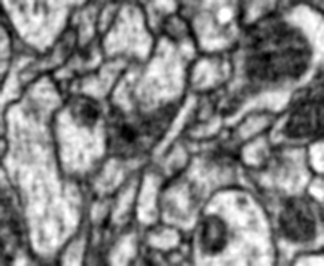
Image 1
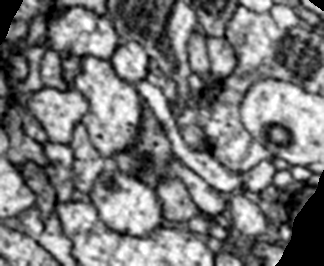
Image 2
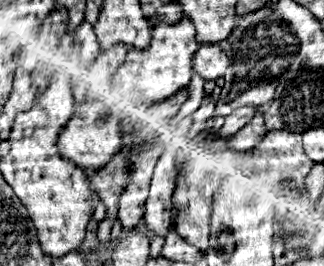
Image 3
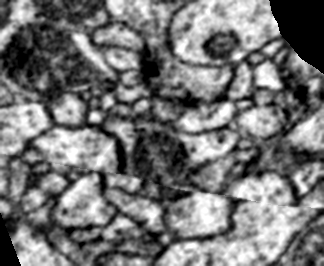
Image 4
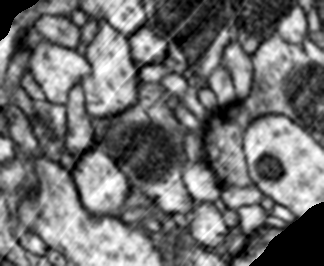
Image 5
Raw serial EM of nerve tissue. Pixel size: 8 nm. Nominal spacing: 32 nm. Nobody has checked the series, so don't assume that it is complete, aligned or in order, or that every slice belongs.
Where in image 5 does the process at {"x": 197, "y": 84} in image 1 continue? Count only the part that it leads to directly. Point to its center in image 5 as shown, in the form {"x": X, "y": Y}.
{"x": 146, "y": 46}

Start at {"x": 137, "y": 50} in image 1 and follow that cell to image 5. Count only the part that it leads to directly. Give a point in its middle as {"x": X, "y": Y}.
{"x": 58, "y": 71}

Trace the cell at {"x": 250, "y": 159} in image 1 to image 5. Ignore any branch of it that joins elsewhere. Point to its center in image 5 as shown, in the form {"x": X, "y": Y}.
{"x": 237, "y": 61}

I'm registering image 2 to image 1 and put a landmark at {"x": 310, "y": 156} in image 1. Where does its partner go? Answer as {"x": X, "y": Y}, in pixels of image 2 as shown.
{"x": 251, "y": 6}

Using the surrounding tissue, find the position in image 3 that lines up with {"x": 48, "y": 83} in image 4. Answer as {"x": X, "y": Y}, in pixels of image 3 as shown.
{"x": 242, "y": 49}

